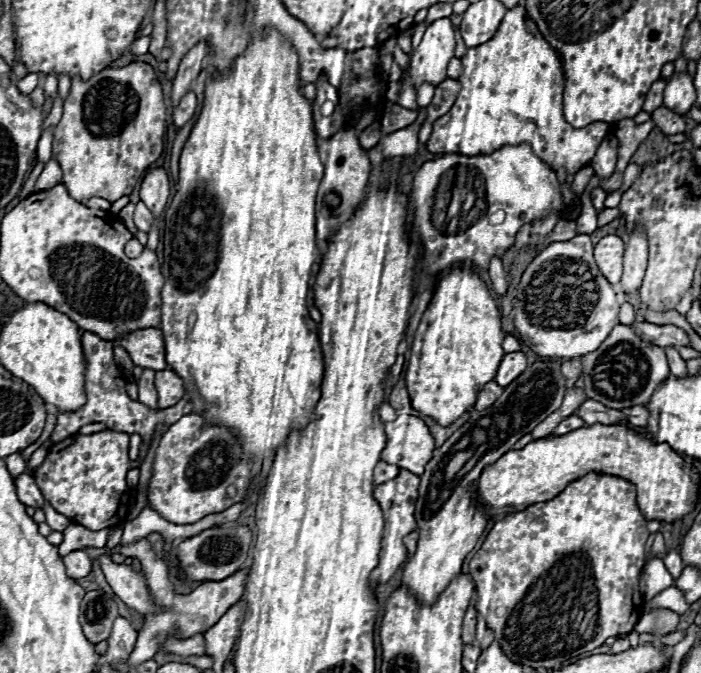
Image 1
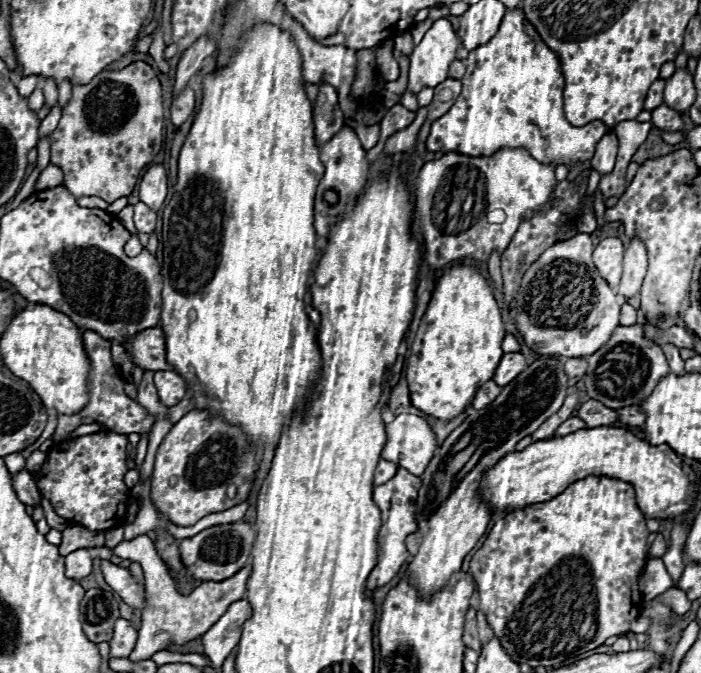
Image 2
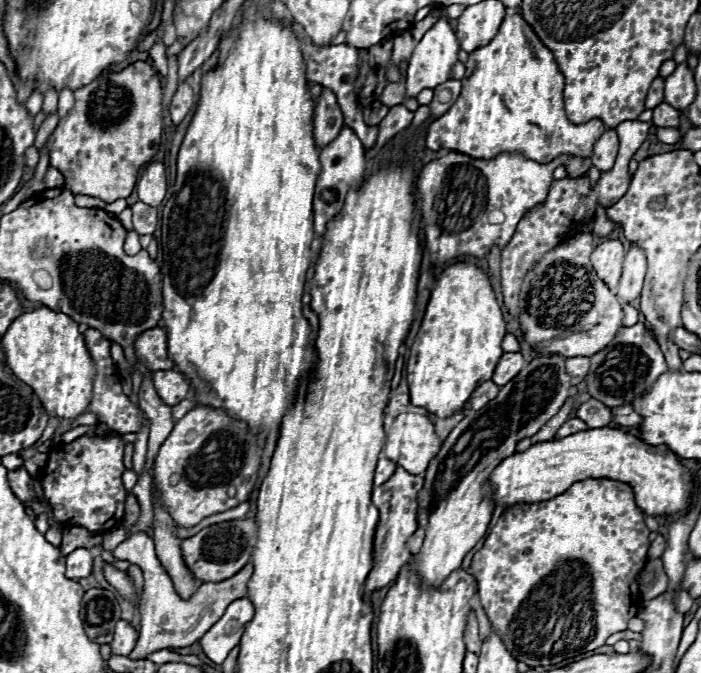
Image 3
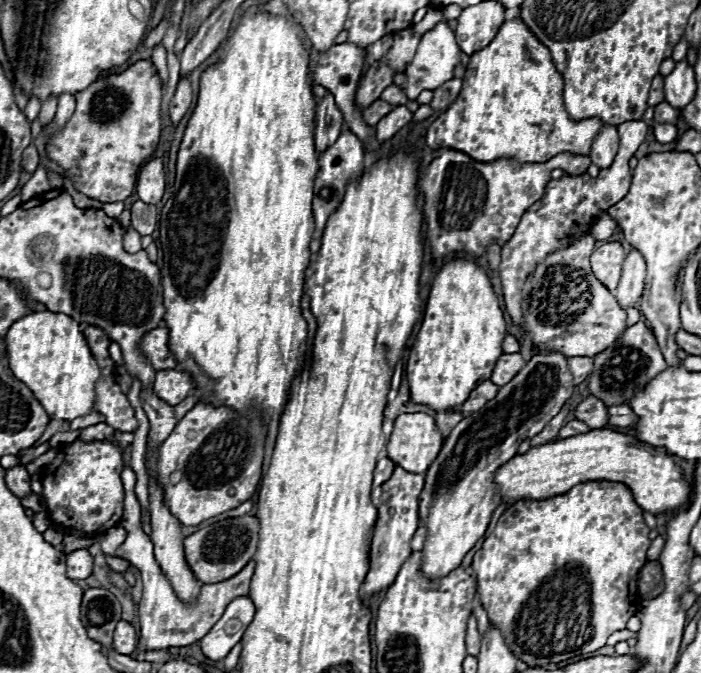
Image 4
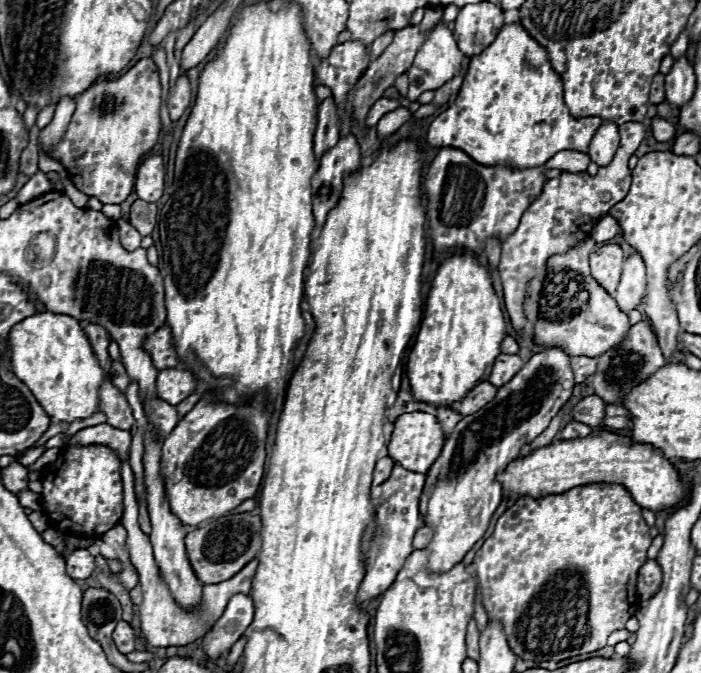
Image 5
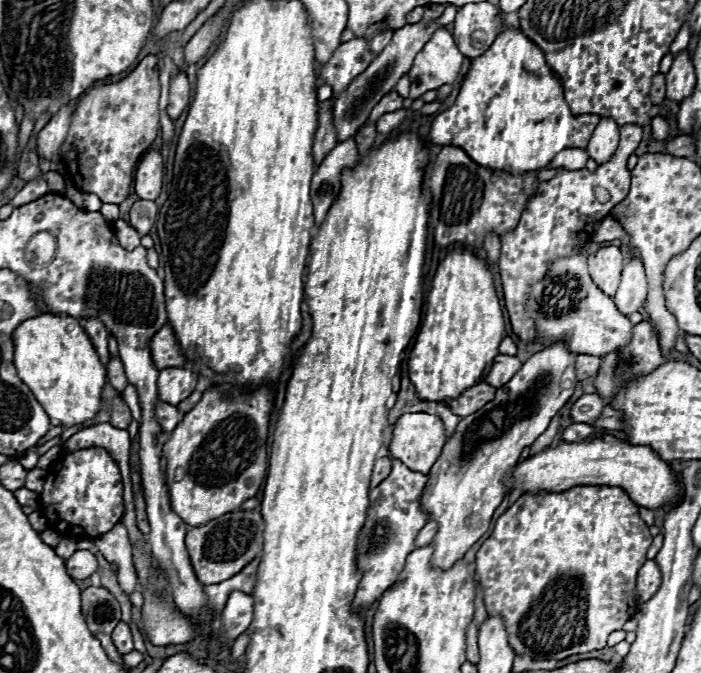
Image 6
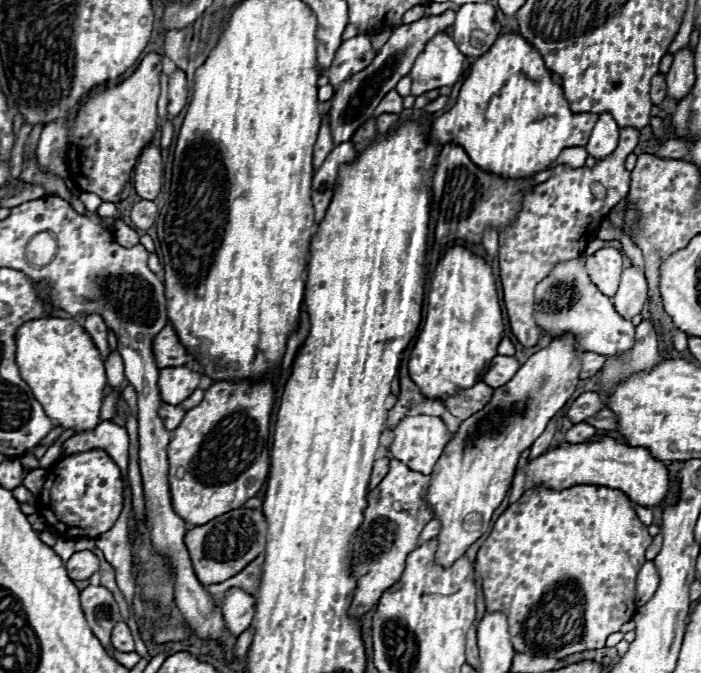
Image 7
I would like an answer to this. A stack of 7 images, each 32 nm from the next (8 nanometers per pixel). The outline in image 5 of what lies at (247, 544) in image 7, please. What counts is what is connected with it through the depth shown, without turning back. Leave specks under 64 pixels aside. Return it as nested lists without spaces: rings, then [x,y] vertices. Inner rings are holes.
[[[252,512],[222,516],[186,536],[186,554],[202,584],[218,584],[238,574],[260,550],[260,516]]]

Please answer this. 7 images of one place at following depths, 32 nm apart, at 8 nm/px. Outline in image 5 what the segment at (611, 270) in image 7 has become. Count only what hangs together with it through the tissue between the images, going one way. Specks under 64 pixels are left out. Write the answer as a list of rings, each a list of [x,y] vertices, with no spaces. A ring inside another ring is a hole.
[[[604,244],[596,252],[590,254],[590,270],[598,284],[608,292],[614,294],[620,282],[620,272],[624,264],[624,254],[618,244]]]

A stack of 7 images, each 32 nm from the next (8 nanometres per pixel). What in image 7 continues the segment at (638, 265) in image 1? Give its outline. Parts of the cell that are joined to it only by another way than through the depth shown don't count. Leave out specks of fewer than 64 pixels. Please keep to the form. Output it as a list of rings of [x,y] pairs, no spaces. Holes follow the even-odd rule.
[[[630,264],[622,272],[620,288],[618,288],[616,296],[612,298],[614,308],[616,308],[618,314],[622,314],[626,320],[630,320],[632,316],[642,312],[646,300],[648,300],[648,296],[646,296],[646,278],[644,278],[640,268]]]

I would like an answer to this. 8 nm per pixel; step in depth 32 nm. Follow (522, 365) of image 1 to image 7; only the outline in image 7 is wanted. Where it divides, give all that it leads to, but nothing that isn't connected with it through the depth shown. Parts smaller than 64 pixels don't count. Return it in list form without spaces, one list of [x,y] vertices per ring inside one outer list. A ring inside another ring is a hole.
[[[496,356],[490,364],[490,370],[482,376],[482,380],[492,388],[500,388],[516,374],[518,368],[520,368],[520,362],[514,356]]]

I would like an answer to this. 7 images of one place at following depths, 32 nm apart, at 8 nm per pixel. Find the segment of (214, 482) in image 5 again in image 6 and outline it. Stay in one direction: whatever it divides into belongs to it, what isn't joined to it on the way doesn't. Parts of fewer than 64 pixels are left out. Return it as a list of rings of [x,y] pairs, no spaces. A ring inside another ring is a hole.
[[[230,386],[208,388],[202,400],[184,414],[182,422],[172,430],[168,442],[164,444],[166,458],[166,484],[170,494],[172,510],[190,526],[200,526],[208,520],[224,516],[226,512],[242,506],[252,498],[266,476],[266,438],[268,438],[268,416],[272,408],[270,388],[258,388],[254,392],[236,392],[234,400],[226,398]]]

